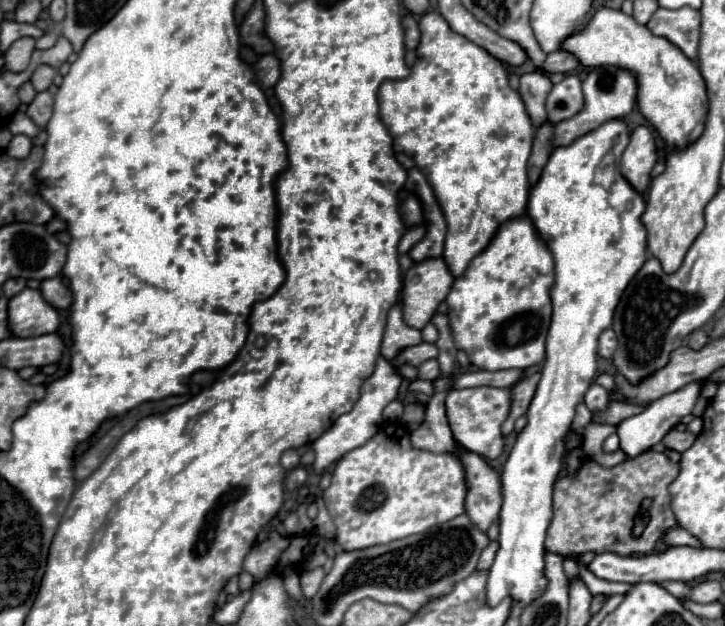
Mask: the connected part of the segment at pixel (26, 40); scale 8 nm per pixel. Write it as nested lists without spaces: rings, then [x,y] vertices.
[[[20,37],[16,39],[10,49],[4,53],[4,59],[6,59],[6,69],[10,71],[22,71],[28,67],[28,61],[30,61],[30,55],[36,47],[36,41],[32,37]]]

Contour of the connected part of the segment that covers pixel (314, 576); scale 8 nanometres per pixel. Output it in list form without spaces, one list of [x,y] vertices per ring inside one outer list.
[[[318,567],[318,569],[312,569],[312,571],[304,573],[304,575],[300,577],[302,593],[304,593],[308,599],[312,599],[312,597],[318,593],[318,589],[320,589],[320,585],[322,585],[322,579],[324,579],[324,577],[326,577],[326,571],[324,571],[322,567]]]

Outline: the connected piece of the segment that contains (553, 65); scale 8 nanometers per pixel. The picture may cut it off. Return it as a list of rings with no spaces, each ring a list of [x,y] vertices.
[[[558,49],[558,51],[550,53],[546,57],[546,61],[544,61],[544,69],[550,71],[550,73],[570,73],[578,65],[580,65],[580,61],[572,53],[568,53],[564,49]]]

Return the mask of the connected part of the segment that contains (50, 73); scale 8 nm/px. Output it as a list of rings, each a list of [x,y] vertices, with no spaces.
[[[40,65],[36,67],[34,75],[32,75],[32,85],[36,91],[46,91],[50,85],[52,85],[52,79],[54,79],[54,73],[56,69],[52,69],[50,65]]]

